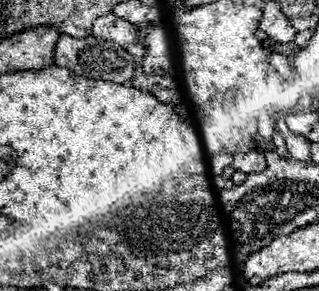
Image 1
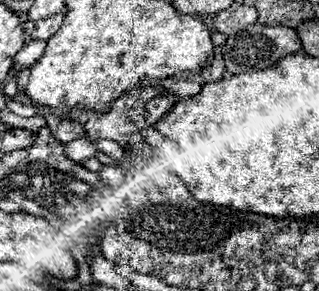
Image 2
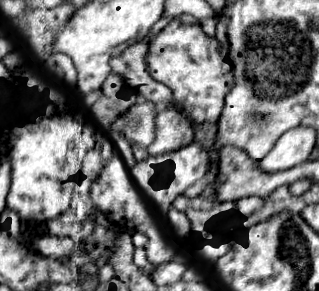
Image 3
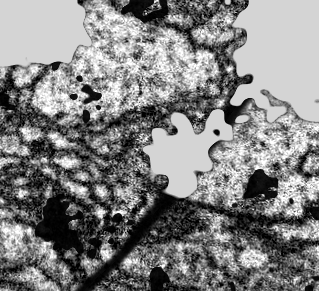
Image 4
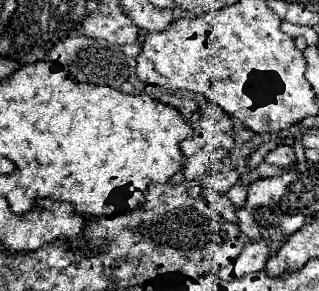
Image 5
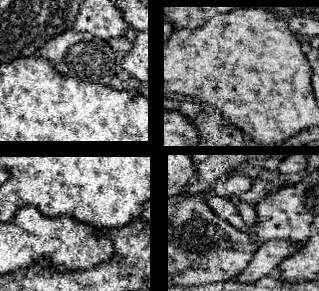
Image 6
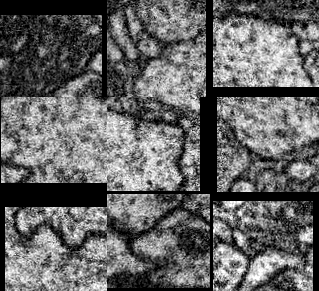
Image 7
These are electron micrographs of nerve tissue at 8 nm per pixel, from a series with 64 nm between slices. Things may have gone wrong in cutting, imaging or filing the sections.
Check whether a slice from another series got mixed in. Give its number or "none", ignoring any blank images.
3

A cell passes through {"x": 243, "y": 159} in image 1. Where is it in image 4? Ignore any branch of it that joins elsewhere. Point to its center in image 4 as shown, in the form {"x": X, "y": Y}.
{"x": 69, "y": 162}

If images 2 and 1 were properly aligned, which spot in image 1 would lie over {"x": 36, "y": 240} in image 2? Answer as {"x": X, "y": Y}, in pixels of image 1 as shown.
{"x": 303, "y": 248}

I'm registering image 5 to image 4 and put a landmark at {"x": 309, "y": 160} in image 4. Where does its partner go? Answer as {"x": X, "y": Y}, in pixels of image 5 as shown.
{"x": 6, "y": 157}

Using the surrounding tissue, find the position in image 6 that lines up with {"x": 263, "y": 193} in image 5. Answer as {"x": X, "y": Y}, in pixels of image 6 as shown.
{"x": 271, "y": 202}

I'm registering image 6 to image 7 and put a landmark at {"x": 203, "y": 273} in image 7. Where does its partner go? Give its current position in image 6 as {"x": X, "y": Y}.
{"x": 207, "y": 266}

